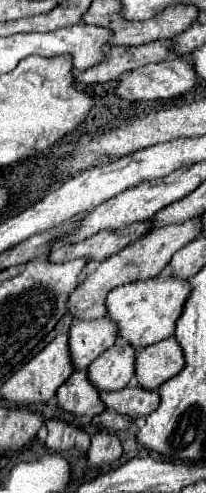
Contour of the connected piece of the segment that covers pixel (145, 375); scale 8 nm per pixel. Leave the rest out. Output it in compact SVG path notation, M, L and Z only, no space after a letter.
M173 338L161 340L137 352L135 378L145 390L155 390L183 368L183 352Z

